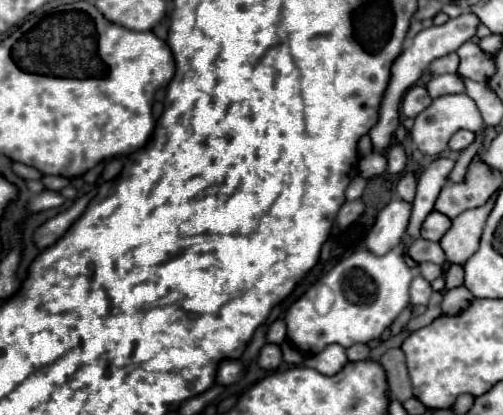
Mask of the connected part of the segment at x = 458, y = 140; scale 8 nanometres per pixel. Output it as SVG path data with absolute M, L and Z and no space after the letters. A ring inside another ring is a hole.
M462 129L462 131L456 131L456 133L452 135L448 147L450 147L452 151L464 151L468 145L474 143L474 139L476 139L476 135L474 135L472 131L464 131L464 129Z

